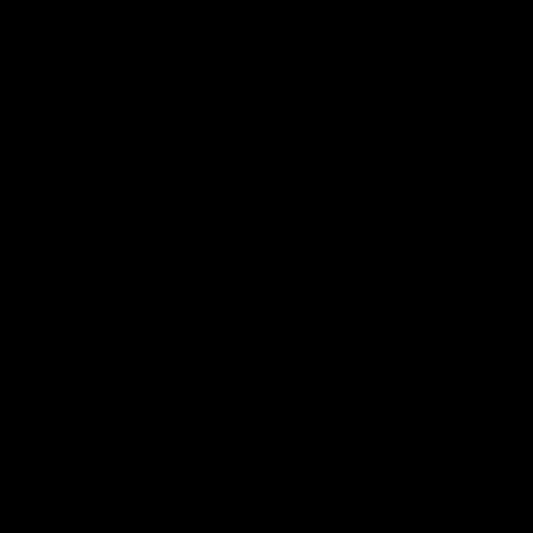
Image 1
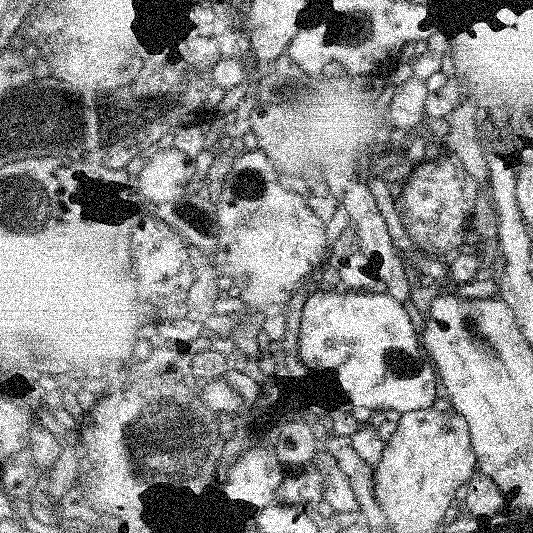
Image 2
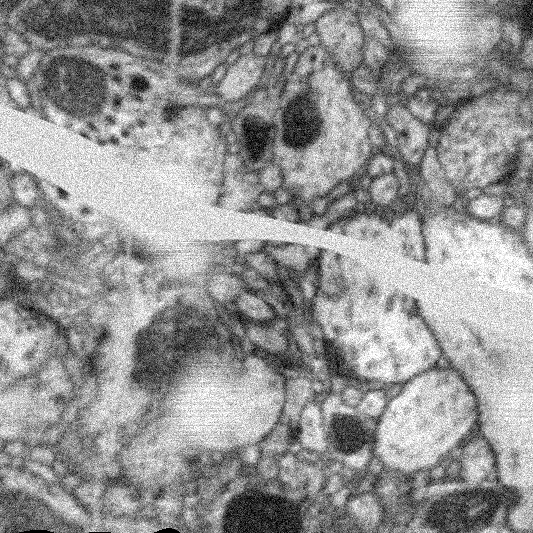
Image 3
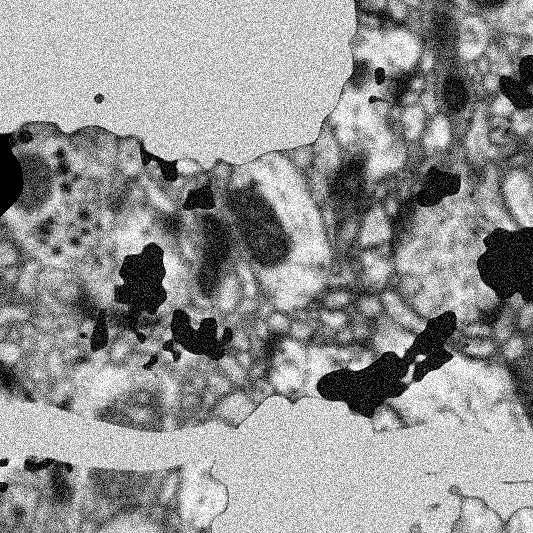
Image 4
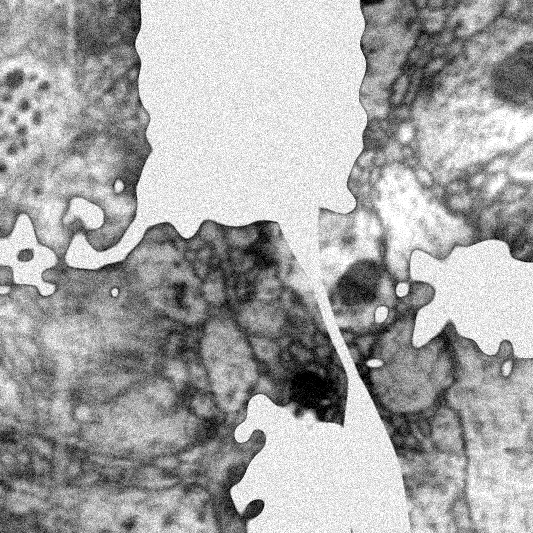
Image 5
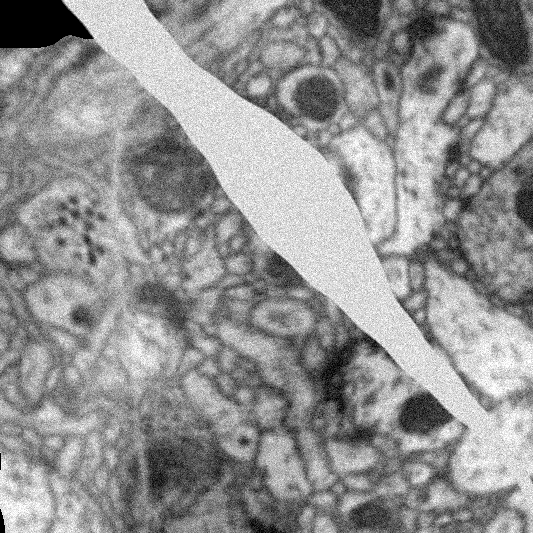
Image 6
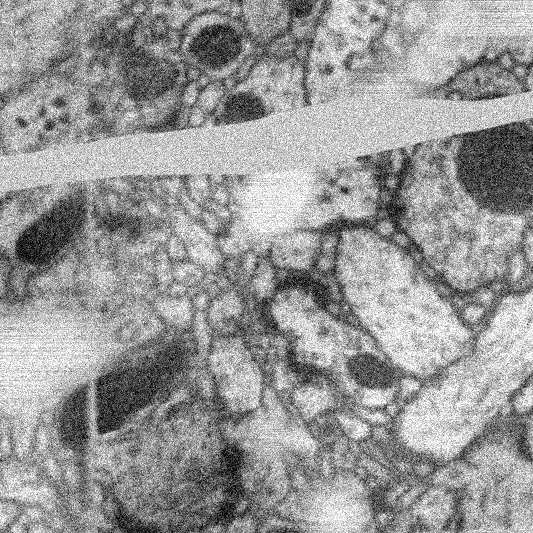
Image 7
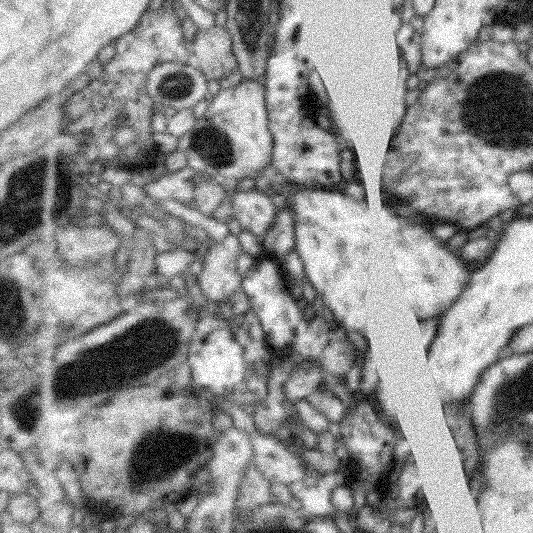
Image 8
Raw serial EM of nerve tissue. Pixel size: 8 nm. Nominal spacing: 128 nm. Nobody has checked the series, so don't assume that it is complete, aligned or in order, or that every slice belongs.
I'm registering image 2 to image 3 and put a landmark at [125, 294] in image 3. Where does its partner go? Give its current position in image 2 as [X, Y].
[108, 379]

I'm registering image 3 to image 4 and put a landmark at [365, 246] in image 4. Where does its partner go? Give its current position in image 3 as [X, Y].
[413, 115]

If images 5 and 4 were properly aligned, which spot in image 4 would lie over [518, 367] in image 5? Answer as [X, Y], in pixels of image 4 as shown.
[520, 532]

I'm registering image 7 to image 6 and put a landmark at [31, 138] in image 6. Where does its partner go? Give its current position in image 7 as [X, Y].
[5, 39]

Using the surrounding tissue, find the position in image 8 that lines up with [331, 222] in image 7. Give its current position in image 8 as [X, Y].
[295, 193]

